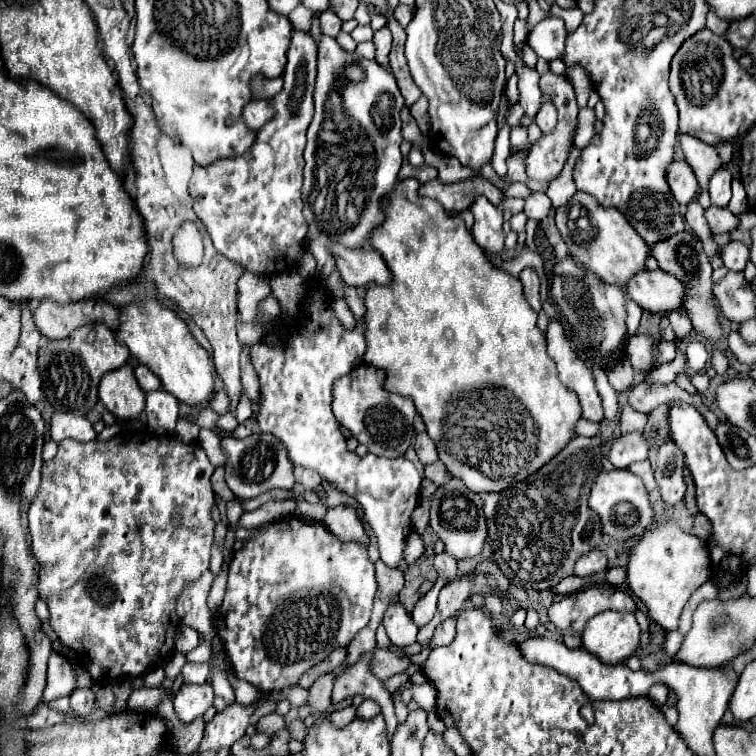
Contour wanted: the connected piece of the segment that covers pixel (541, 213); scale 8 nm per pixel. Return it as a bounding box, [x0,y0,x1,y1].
[525,192,551,222]

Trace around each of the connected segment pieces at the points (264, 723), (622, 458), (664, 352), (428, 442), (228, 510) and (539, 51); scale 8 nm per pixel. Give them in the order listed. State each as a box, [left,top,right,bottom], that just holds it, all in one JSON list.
[[257,712,283,736],[607,432,649,468],[659,340,675,364],[413,432,437,464],[225,500,245,526],[527,18,565,62]]

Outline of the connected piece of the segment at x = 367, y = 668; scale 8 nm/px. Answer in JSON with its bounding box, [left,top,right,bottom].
[333,652,397,738]

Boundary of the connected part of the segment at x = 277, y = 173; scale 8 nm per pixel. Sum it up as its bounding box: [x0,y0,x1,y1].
[189,32,317,276]

